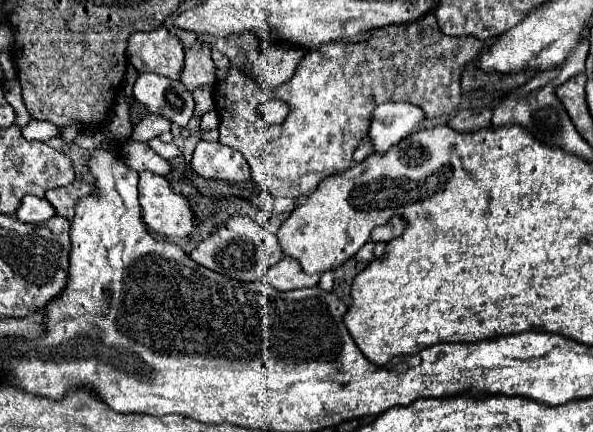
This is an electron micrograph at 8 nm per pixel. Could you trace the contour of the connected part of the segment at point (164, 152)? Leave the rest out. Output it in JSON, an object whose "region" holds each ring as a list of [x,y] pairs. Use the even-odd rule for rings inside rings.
{"region":[[[155,138],[148,144],[159,156],[166,160],[181,156],[180,149],[174,143],[163,143],[159,138]]]}

